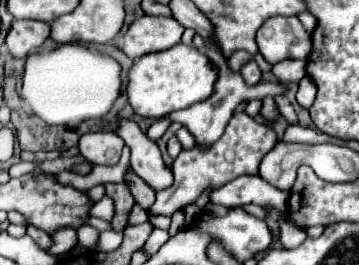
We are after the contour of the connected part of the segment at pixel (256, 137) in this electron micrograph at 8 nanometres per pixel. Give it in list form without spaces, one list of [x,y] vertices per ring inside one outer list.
[[[246,111],[234,113],[230,123],[226,125],[222,137],[208,145],[206,149],[200,145],[194,145],[192,149],[184,149],[172,163],[172,173],[174,173],[174,183],[172,187],[164,191],[156,191],[156,203],[150,207],[152,213],[162,213],[162,215],[172,215],[176,209],[190,205],[196,201],[196,197],[206,189],[206,187],[222,187],[224,183],[240,177],[240,175],[252,175],[258,173],[260,159],[264,153],[268,153],[274,143],[276,143],[276,131],[270,125],[258,123],[254,117],[250,117]]]

